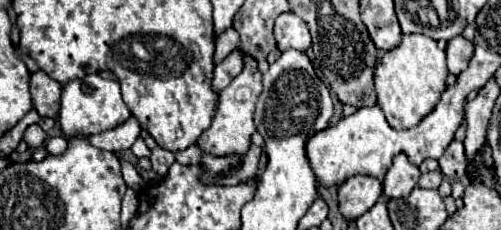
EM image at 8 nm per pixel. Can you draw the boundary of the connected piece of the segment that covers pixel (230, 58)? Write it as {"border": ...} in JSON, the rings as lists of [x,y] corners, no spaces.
{"border":[[[233,51],[221,63],[217,63],[213,79],[211,79],[211,87],[215,89],[215,93],[225,89],[231,83],[231,79],[241,73],[241,69],[243,69],[243,53],[241,51]]]}

